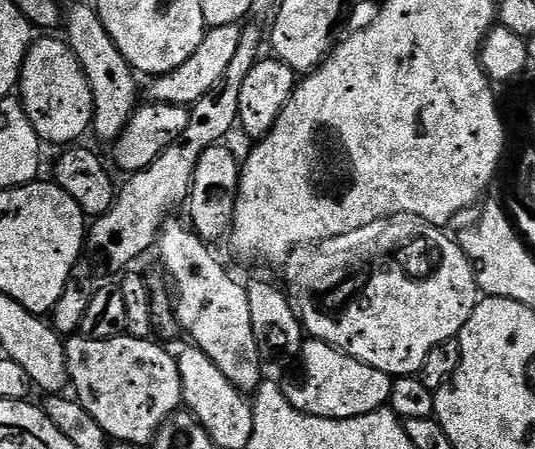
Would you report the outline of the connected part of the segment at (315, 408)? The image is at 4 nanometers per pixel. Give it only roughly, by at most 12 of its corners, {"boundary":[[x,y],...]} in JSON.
{"boundary":[[308,338],[290,406],[345,420],[388,404],[393,377]]}

